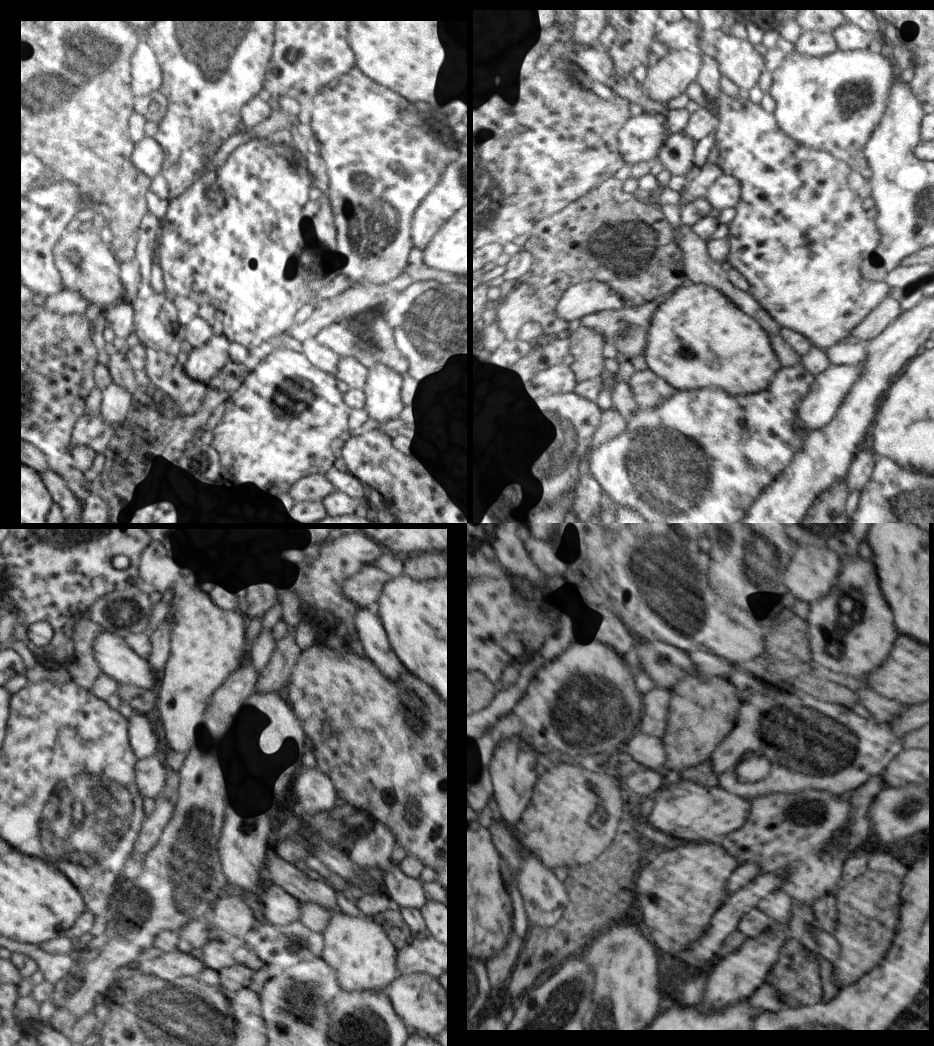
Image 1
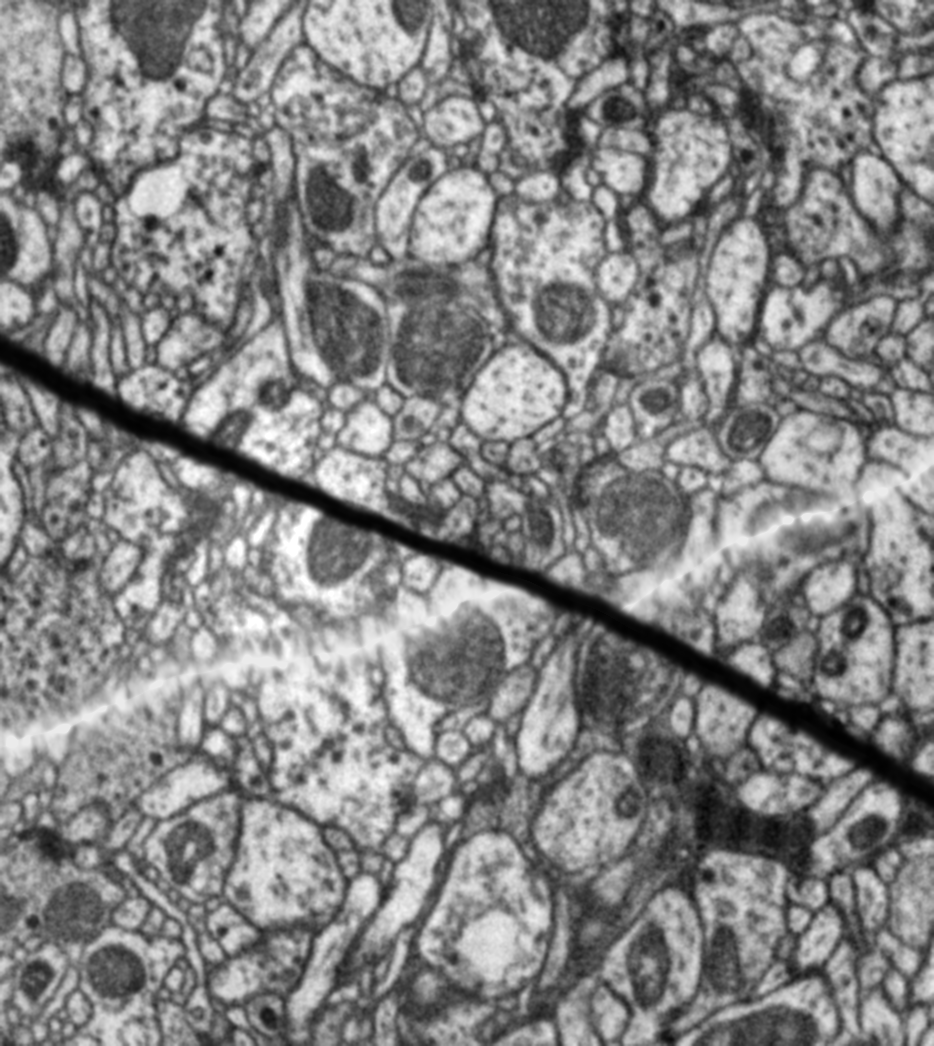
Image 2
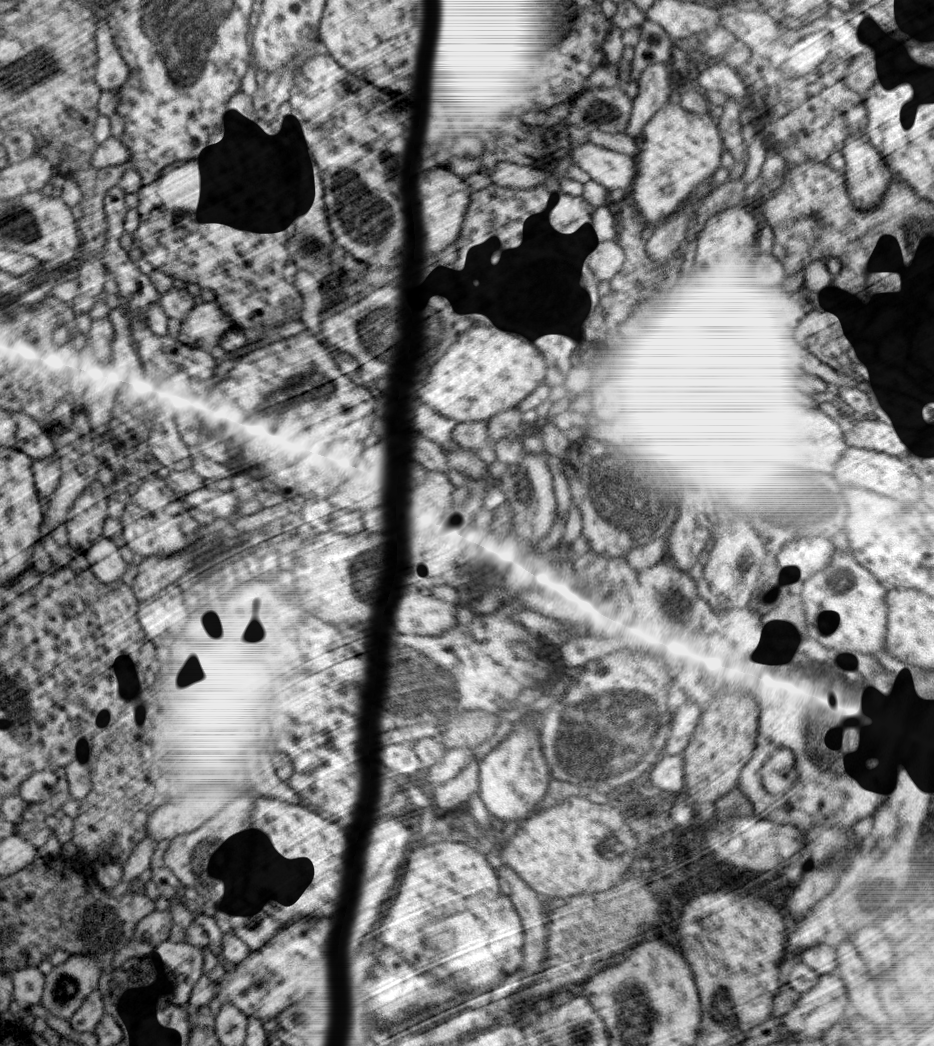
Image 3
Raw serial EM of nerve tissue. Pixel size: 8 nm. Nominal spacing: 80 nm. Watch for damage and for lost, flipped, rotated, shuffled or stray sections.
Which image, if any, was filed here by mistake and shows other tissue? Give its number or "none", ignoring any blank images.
none

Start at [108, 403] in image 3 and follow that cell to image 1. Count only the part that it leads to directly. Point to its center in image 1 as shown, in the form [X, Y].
[116, 403]

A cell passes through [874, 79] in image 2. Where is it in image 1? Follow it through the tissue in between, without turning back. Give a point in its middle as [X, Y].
[365, 589]

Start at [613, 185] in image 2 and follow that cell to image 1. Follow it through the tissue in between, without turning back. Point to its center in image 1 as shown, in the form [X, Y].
[117, 660]

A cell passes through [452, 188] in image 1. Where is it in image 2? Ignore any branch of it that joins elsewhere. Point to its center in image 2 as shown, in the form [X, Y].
[394, 213]

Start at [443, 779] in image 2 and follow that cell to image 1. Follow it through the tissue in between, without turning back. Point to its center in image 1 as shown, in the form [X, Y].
[882, 317]

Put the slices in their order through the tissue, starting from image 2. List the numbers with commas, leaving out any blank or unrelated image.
2, 3, 1

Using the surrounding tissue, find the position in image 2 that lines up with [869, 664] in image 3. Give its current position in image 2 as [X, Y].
[865, 711]

